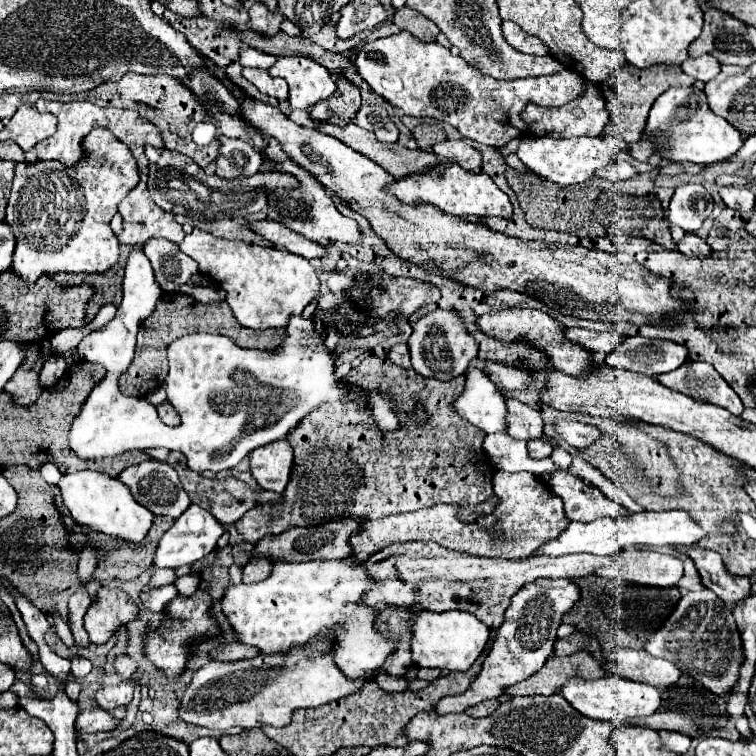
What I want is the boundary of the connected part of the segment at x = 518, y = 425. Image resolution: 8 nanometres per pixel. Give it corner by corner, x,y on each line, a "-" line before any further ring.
508,399
508,417
508,433
512,439
532,441
540,437
540,425
544,423
540,415
532,415
532,407
516,399

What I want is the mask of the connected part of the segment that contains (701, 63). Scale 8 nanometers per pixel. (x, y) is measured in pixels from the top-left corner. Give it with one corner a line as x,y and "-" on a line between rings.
702,55
698,59
686,59
682,65
682,71
700,79
700,81
710,81
718,75
718,61
712,57
712,55

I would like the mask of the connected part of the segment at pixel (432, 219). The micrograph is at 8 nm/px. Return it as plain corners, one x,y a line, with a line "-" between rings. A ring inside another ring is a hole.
214,75
216,79
222,79
224,83
228,83
228,87
230,87
230,91
234,91
234,97
240,101
240,107
242,107
242,111
240,111
240,117
250,125
250,127
254,127
256,131
262,131
262,135
264,137
274,137
274,139
278,139
278,143
282,145
282,149
288,153
288,157
294,161
294,163
298,163
300,167
304,167
306,171
310,171
312,175
314,175
314,179
318,179
318,183
322,183
324,187
330,187
332,191
336,191
342,199
346,199
350,205
352,205
352,209
356,209
356,211
360,211
370,223
372,223
372,227
374,227
374,231
386,241
386,245
398,255
398,257
404,257
404,259
410,259
412,263
416,263
416,265
426,265
426,267
430,267
430,269
440,269
446,277
452,277
452,279
458,279
460,283
464,283
464,285
472,285
472,287
480,287
480,289
486,289
486,291
494,291
494,289
502,289
502,287
510,287
510,289
514,289
514,291
522,291
522,293
528,293
528,295
536,295
538,299
542,299
550,309
554,309
554,311
560,311
560,313
564,313
564,315
572,315
572,317
580,317
580,319
594,319
594,321
634,321
636,325
646,325
648,321
652,323
652,321
656,321
656,319
660,319
660,315
662,313
666,313
668,309
672,309
672,307
676,307
680,301
678,299
674,299
674,297
670,297
670,293
668,293
668,285
670,285
670,281
666,279
666,277
660,277
660,275
654,275
654,273
650,273
648,269
644,269
644,267
640,267
638,263
634,263
632,259
628,259
628,257
624,257
624,255
610,255
610,253
602,253
602,251
594,251
594,249
584,249
584,247
580,247
580,245
564,245
564,243
558,243
558,245
546,245
546,243
542,243
542,241
524,241
524,239
518,239
518,237
510,237
510,235
504,235
504,233
498,233
498,231
490,231
486,225
482,225
482,223
468,223
468,221
462,221
462,219
458,219
458,217
454,217
454,215
448,215
448,213
442,213
442,211
438,211
436,207
432,207
432,205
404,205
404,203
400,203
394,195
390,195
390,193
386,193
384,191
384,187
388,185
388,183
392,183
394,181
394,177
392,175
388,175
382,167
378,167
374,161
370,161
368,157
364,157
364,155
360,155
360,153
356,153
354,149
350,149
348,145
344,145
342,141
338,141
338,139
334,139
334,137
330,137
330,135
326,135
326,133
320,133
320,131
316,131
314,127
302,127
302,125
298,125
298,123
294,123
288,115
284,115
278,107
274,107
274,105
270,105
270,103
264,103
264,101
258,101
258,99
254,99
254,97
250,97
246,91
242,91
240,87
236,87
236,85
230,85
230,81
226,79
226,77
218,77
218,75

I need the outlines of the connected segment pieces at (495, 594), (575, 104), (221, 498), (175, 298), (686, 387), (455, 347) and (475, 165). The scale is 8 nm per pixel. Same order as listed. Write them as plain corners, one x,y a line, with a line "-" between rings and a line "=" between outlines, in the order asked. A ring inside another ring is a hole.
416,541
416,543
404,543
404,545
392,545
390,549
384,549
384,551
380,551
380,553
376,553
372,559
368,559
366,561
366,575
370,575
370,583
372,583
372,587
370,587
370,591
366,591
366,595
362,595
362,603
370,603
372,607
382,607
382,605
386,605
386,603
398,603
398,605
412,605
412,603
420,603
424,609
430,609
430,611
450,611
450,609
462,609
462,611
468,611
468,613
472,613
472,615
476,615
482,623
486,623
488,627
492,627
492,629
496,629
496,627
500,627
500,623
502,623
502,615
504,615
504,611
506,611
506,607
510,605
510,597
520,589
520,587
524,587
526,583
532,583
532,581
536,581
538,577
550,577
550,579
571,579
578,577
588,577
588,575
594,575
594,571
598,569
598,567
604,567
606,563
610,563
610,559
614,559
614,557
608,557
608,555
590,555
590,553
578,553
578,554
568,554
562,555
558,557
534,557
534,559
524,559
524,561
502,561
502,559
480,559
480,557
474,557
474,555
464,555
464,553
456,553
456,551
448,551
448,549
444,549
444,547
440,547
440,545
436,545
436,543
422,543
422,541
-
446,583
452,587
452,597
446,597
448,593
446,593
=
584,79
584,91
578,99
572,99
572,103
566,103
562,107
538,107
536,103
528,103
522,111
522,119
528,125
528,133
532,135
550,135
550,137
576,137
576,135
586,135
586,137
598,137
602,135
604,125
608,123
608,111
604,107
604,97
596,83
590,83
=
170,451
170,457
168,457
168,463
176,469
176,473
180,475
180,481
186,489
186,493
190,495
190,501
200,505
202,509
210,511
222,525
230,525
234,521
238,521
248,509
252,507
258,507
262,503
280,503
282,501
282,493
274,493
274,491
254,491
250,489
242,479
230,475
226,479
204,479
200,473
196,471
190,471
188,463
186,463
186,457
180,453
180,451
=
164,295
162,301
158,303
156,311
142,323
140,331
138,331
138,343
136,343
136,355
132,361
132,367
120,377
120,389
124,395
132,395
132,397
144,397
152,385
162,385
166,375
168,375
168,359
166,359
166,347
182,337
194,331
204,331
204,333
220,333
220,335
228,335
230,339
234,339
240,347
258,347
258,349
274,349
280,345
282,341
282,329
266,329
266,331
250,331
248,327
242,327
236,319
234,313
230,311
230,307
226,307
226,303
212,303
212,305
204,305
198,303
194,297
190,295
=
688,361
670,373
658,375
656,379
664,387
670,387
672,391
682,391
684,395
690,395
700,403
714,403
716,407
724,407
730,413
744,411
736,391
722,379
722,375
710,363
=
440,307
412,323
412,335
408,339
408,347
412,355
412,367
422,377
434,377
438,381
450,381
462,375
468,369
470,361
478,355
474,335
468,333
460,313
454,309
440,309
=
446,139
434,145
432,151
442,159
456,161
466,171
478,171
482,165
482,153
472,145
468,145
464,139

